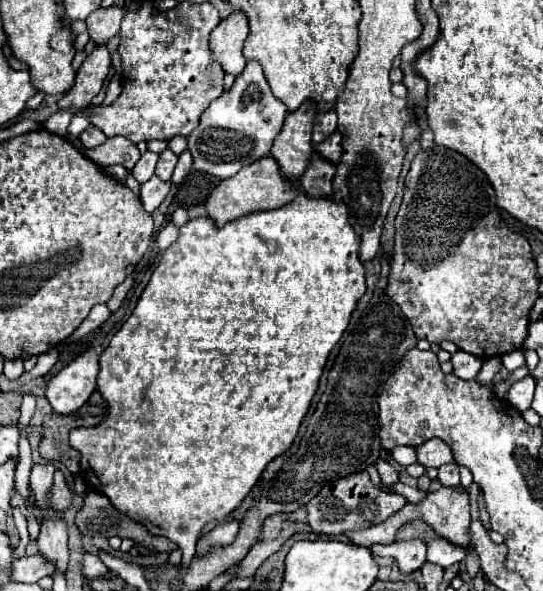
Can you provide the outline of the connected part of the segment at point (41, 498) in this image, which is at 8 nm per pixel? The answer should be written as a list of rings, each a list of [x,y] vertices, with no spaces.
[[[45,463],[45,465],[33,465],[31,469],[31,491],[33,495],[37,497],[37,507],[43,511],[43,509],[51,509],[47,503],[45,503],[45,497],[49,493],[49,487],[53,485],[53,471],[55,467],[51,463]]]

